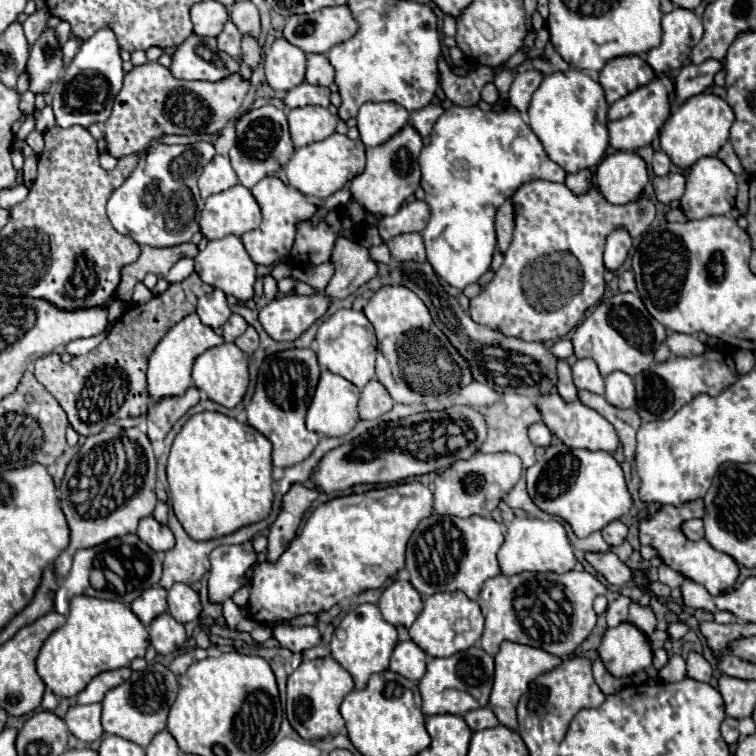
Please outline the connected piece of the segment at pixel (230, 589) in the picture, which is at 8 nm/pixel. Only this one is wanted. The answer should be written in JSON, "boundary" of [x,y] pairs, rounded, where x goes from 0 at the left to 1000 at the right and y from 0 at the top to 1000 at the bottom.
{"boundary":[[[335,714],[306,722],[287,722],[276,733],[276,791],[279,796],[298,796],[327,767],[324,759],[340,746]]]}

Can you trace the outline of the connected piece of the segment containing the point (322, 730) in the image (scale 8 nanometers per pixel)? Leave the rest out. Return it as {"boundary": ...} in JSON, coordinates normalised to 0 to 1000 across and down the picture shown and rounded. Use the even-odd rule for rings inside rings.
{"boundary":[[[438,868],[401,873],[393,886],[380,899],[380,950],[385,960],[403,979],[425,979],[430,974],[443,974],[456,960],[448,934],[454,923],[467,913],[464,892],[451,884]]]}

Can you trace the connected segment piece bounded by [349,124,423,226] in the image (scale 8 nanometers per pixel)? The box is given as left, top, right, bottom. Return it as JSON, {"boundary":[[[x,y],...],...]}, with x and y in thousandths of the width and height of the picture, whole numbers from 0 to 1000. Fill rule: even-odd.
{"boundary":[[[538,164],[530,175],[525,175],[520,183],[515,183],[509,190],[496,193],[496,196],[485,196],[485,217],[483,217],[483,228],[472,235],[464,238],[462,243],[462,254],[464,262],[470,267],[478,270],[478,275],[483,278],[483,294],[485,296],[496,296],[499,288],[504,286],[520,286],[530,270],[549,257],[552,246],[554,246],[554,201],[560,196],[560,185],[557,180],[546,172],[544,164]]]}

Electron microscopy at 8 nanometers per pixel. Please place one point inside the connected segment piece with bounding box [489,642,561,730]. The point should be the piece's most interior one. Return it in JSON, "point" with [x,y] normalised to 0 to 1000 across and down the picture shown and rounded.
{"point":[683,880]}

